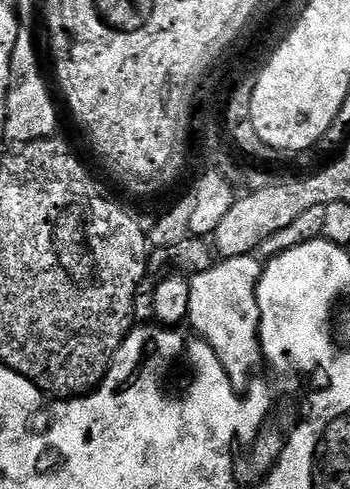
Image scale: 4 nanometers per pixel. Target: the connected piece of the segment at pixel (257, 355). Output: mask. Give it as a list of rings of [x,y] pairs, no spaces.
[[[248,255],[220,260],[212,264],[209,271],[201,271],[190,278],[187,321],[195,336],[213,347],[217,359],[221,359],[229,375],[231,384],[236,387],[246,386],[249,381],[247,373],[254,374],[259,361],[261,365],[264,360],[263,349],[259,346],[257,303],[257,287],[262,274],[260,258]]]

